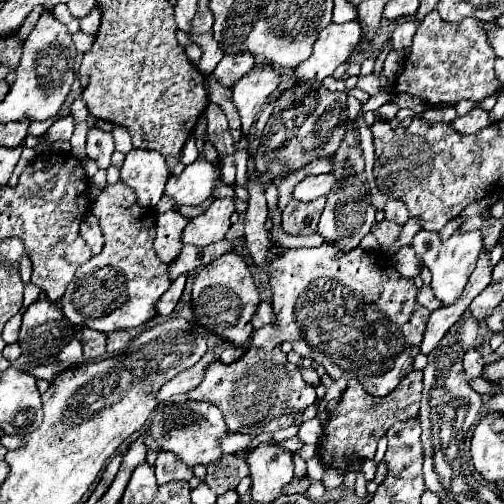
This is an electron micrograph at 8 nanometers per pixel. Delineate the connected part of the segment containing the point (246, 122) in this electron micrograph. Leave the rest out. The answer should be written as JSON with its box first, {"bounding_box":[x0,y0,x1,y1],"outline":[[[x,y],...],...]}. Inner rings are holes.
{"bounding_box":[232,65,280,135],"outline":[[[254,65],[248,77],[242,77],[232,87],[232,99],[242,119],[242,135],[256,123],[258,113],[270,101],[272,93],[280,87],[280,73],[272,65]]]}

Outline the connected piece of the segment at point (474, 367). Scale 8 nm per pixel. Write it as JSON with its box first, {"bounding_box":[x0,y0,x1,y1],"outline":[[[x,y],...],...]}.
{"bounding_box":[464,349,484,383],"outline":[[[474,349],[466,351],[466,355],[464,355],[464,369],[466,369],[468,383],[472,383],[472,379],[480,377],[482,375],[482,369],[484,369],[482,355],[478,351],[474,351]]]}

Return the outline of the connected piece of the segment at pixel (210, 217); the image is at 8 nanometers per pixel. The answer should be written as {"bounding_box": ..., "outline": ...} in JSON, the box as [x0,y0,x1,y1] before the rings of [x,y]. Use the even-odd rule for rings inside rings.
{"bounding_box":[182,199,234,247],"outline":[[[216,199],[202,215],[190,219],[182,233],[184,243],[192,243],[198,247],[206,247],[214,241],[224,239],[230,229],[230,215],[234,213],[234,199]]]}

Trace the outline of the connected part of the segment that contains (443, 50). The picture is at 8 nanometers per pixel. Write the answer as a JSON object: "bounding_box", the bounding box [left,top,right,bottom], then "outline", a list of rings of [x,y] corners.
{"bounding_box":[394,11,502,105],"outline":[[[438,11],[426,15],[426,19],[418,25],[404,69],[396,77],[394,91],[416,95],[430,105],[456,105],[462,99],[482,101],[500,91],[502,83],[494,73],[496,55],[486,43],[486,35],[480,25],[482,21],[472,17],[466,17],[460,23],[448,23],[440,19]]]}

